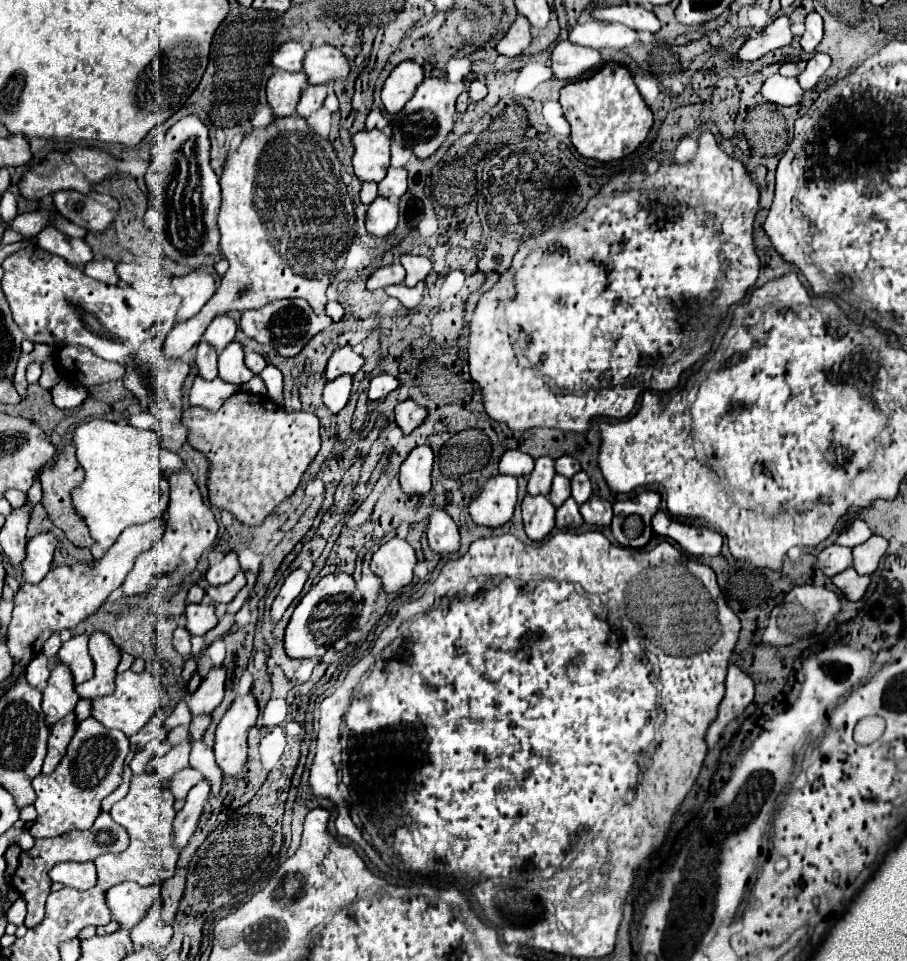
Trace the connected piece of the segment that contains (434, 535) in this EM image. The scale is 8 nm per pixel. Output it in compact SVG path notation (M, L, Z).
M436 510L428 518L428 546L432 552L438 554L452 554L460 548L460 534L454 520L444 512Z

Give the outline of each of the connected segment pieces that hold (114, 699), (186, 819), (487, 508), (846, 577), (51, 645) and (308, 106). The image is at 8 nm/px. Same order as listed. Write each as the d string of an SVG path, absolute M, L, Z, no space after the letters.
M126 670L116 676L116 692L112 696L92 702L92 716L98 722L102 722L106 728L122 730L130 738L136 732L140 732L154 718L154 714L160 708L166 708L168 700L170 700L170 696L166 692L166 686L162 682L158 682L150 672L136 674L132 670Z
M202 780L198 782L190 792L188 798L184 802L184 808L176 814L174 820L174 844L178 848L186 846L188 838L192 836L192 832L196 830L198 818L202 814L202 806L210 796L210 780Z
M498 474L490 478L482 492L470 502L470 516L476 524L498 528L506 524L516 508L516 492L518 482L514 476Z
M846 568L844 572L836 574L832 578L832 582L836 584L836 588L852 602L858 602L862 600L862 596L866 594L866 588L870 584L870 576L860 576L856 574L854 568Z
M54 632L54 634L44 643L41 653L49 658L56 657L61 646L62 641L60 639L60 633Z
M308 86L298 102L298 108L296 112L304 118L312 116L322 104L324 104L324 98L326 98L326 86Z

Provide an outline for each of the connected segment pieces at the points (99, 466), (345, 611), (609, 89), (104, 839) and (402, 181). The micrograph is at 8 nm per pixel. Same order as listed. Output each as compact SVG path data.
M100 418L76 428L74 446L86 478L72 492L72 500L90 528L96 542L91 552L98 560L116 542L122 530L152 522L168 510L168 478L162 468L162 448L154 430L138 430L130 424L116 424Z
M328 574L318 580L310 588L310 592L300 600L296 606L290 624L286 626L286 636L284 636L284 648L290 658L322 658L328 648L334 646L340 638L344 638L356 618L362 612L362 594L358 592L354 578L350 574Z
M616 62L604 64L588 80L566 84L560 90L560 104L566 120L572 126L572 144L584 158L612 162L630 156L648 138L654 116L642 100L628 68Z
M100 812L100 816L96 818L96 822L90 830L84 830L84 832L76 830L76 832L66 832L66 834L60 834L54 838L36 840L32 850L20 854L18 868L14 870L14 874L10 878L12 888L16 888L18 894L24 896L24 900L28 902L28 914L26 914L24 924L28 928L32 928L44 918L44 904L46 904L46 898L48 898L50 886L52 886L52 880L48 878L48 870L54 864L66 862L66 860L88 862L88 860L94 860L96 856L106 854L106 852L122 852L122 850L126 850L126 846L128 846L128 832L124 828L120 828L108 812Z
M388 168L388 176L378 184L378 194L384 198L398 200L406 194L408 172L404 168Z

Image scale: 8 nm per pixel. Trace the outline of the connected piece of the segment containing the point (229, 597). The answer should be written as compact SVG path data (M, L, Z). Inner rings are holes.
M240 570L240 572L234 576L234 580L230 580L230 582L224 584L224 586L212 586L212 588L206 590L206 594L208 594L216 604L220 604L220 602L232 602L234 596L236 596L244 586L246 586L246 574L244 574L244 570Z

